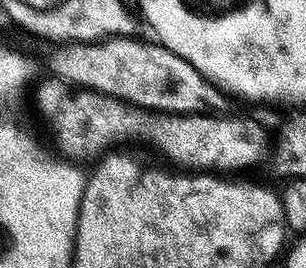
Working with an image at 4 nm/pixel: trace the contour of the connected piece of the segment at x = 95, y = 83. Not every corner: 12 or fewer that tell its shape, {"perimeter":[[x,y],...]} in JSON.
{"perimeter":[[156,41],[56,47],[75,88],[168,114],[226,109],[226,95]]}

